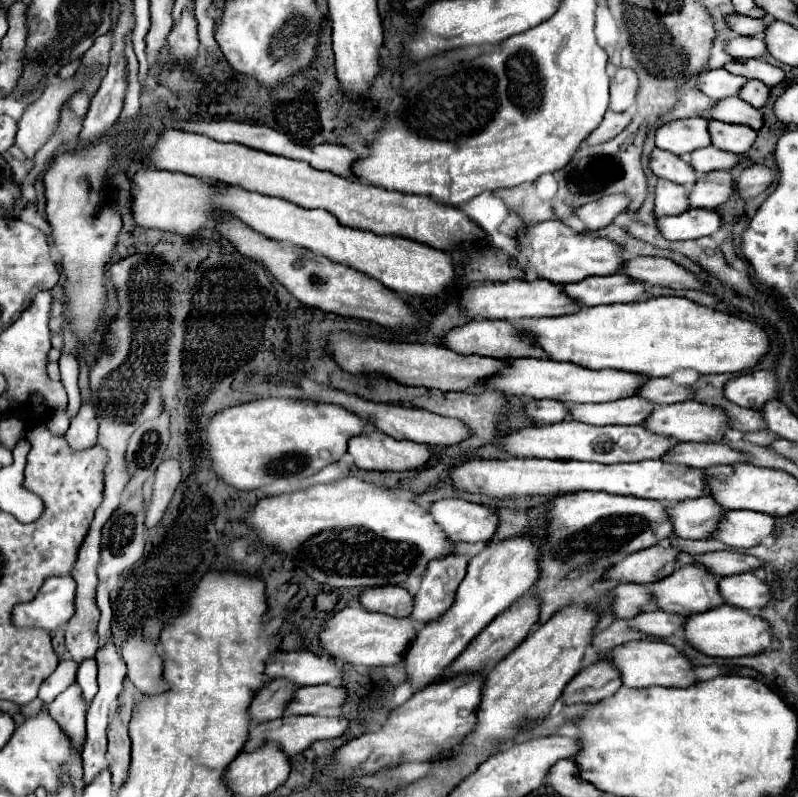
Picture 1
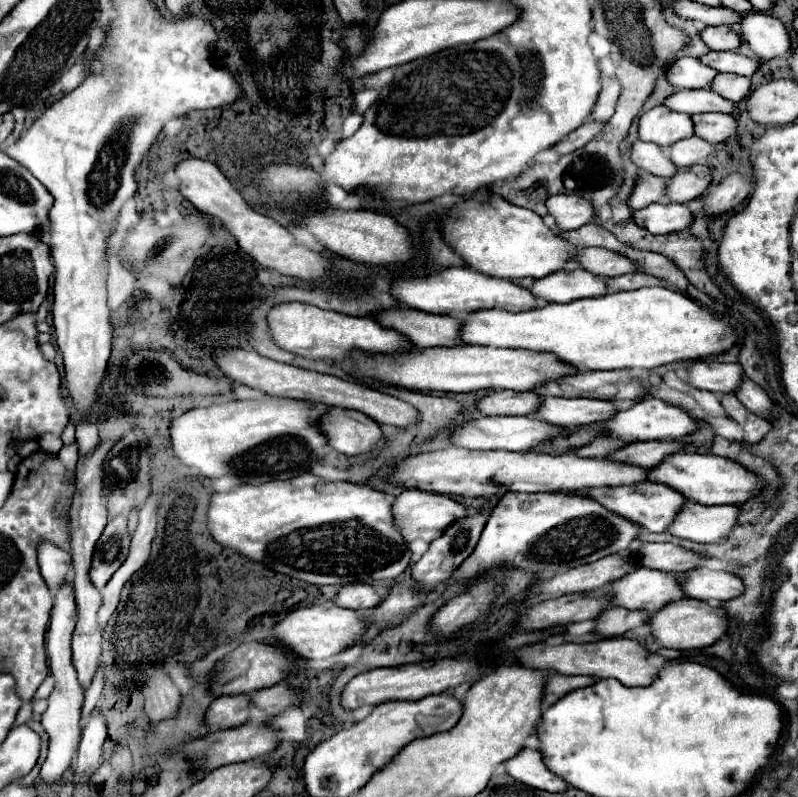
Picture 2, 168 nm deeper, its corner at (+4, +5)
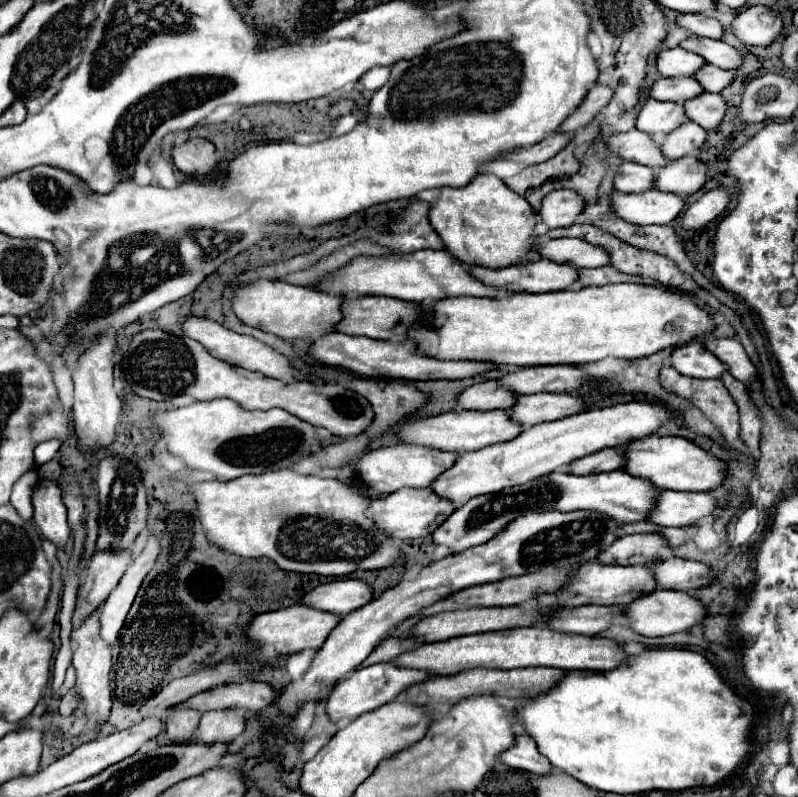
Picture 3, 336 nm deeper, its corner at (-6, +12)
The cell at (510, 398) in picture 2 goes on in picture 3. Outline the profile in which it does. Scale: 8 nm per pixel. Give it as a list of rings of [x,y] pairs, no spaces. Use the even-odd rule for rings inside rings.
[[[486,380],[466,388],[458,398],[456,406],[460,410],[506,410],[514,404],[516,394],[504,390],[498,382]]]

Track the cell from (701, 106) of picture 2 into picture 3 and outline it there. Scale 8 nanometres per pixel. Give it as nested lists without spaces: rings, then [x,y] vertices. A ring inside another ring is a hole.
[[[658,78],[650,88],[650,96],[654,100],[672,100],[676,104],[682,104],[702,92],[704,88],[694,78]]]

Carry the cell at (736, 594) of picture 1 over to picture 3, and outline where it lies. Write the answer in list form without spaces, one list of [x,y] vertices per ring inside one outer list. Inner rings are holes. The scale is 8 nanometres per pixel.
[[[668,558],[668,560],[658,560],[654,566],[650,566],[658,588],[666,590],[682,590],[690,592],[702,586],[712,584],[714,574],[710,566],[694,560],[684,560],[684,558]]]

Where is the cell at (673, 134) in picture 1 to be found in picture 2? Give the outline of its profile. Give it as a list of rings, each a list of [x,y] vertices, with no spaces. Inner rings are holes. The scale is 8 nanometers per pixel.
[[[660,105],[640,117],[638,135],[640,141],[650,141],[660,147],[670,147],[680,139],[692,137],[694,125],[688,115],[676,113],[666,105]]]

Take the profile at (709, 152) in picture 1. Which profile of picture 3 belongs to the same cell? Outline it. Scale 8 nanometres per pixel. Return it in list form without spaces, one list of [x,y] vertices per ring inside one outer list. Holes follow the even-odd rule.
[[[688,120],[682,122],[682,126],[672,130],[670,134],[666,134],[664,142],[660,144],[660,150],[668,160],[676,160],[688,154],[696,154],[704,140],[706,140],[706,130]]]

